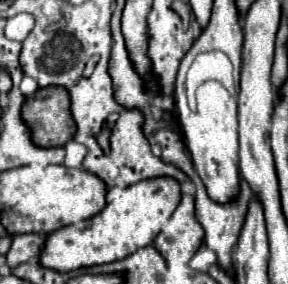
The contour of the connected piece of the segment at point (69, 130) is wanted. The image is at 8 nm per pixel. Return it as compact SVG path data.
M46 86L28 96L22 116L38 146L64 146L74 138L76 124L70 104L68 90L62 86Z

